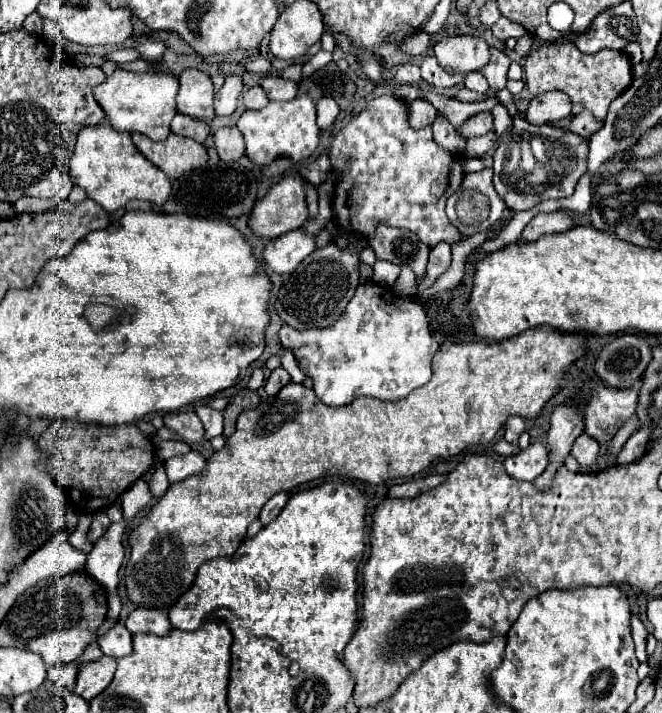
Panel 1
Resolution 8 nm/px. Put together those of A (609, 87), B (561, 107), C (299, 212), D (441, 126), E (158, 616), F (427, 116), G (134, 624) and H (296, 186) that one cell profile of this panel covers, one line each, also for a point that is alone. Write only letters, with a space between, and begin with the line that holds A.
A
B
C H
D
E G
F

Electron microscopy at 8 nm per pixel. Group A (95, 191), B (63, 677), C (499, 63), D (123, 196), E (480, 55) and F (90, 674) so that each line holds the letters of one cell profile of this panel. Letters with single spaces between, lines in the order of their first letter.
A D
B
C
E
F

